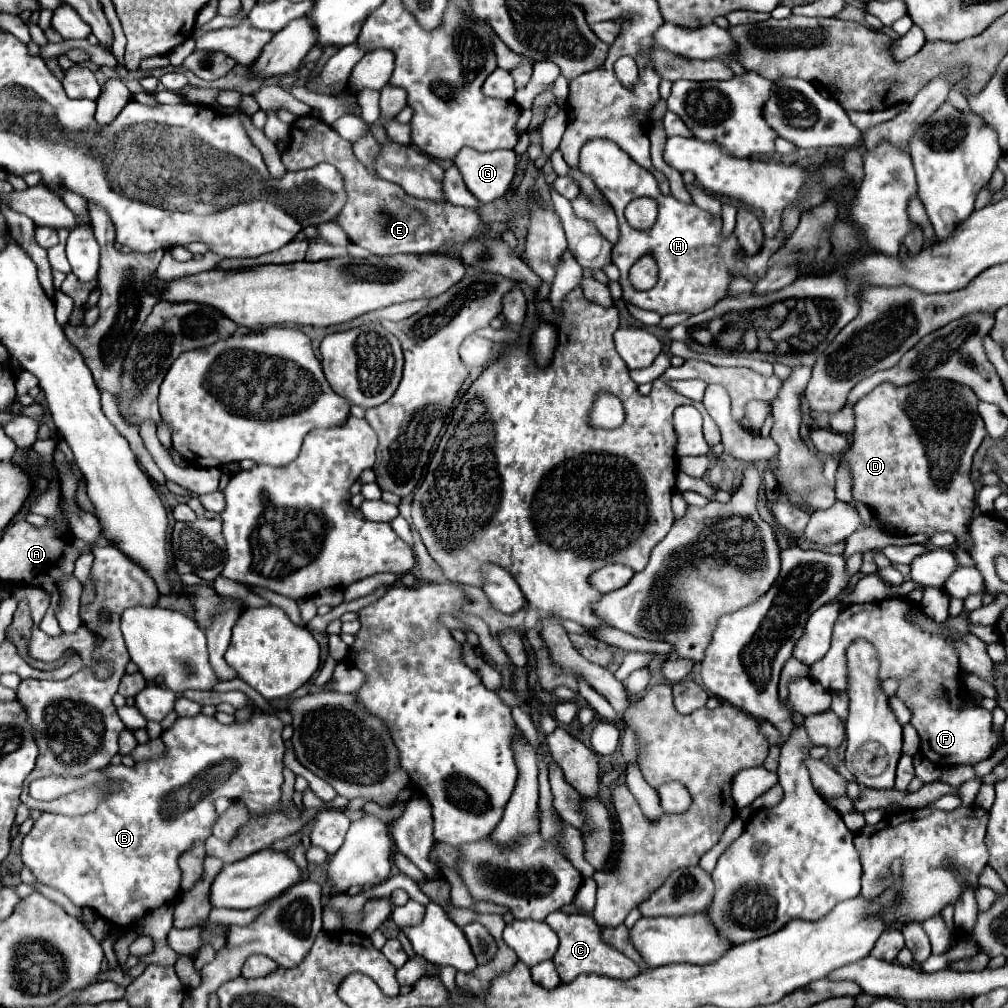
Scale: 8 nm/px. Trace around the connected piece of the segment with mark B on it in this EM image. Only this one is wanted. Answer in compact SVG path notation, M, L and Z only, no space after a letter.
M264 711L252 713L252 717L246 723L232 723L232 725L222 725L214 717L206 717L202 713L198 713L196 717L178 717L176 723L162 733L162 741L166 745L164 757L150 759L150 761L140 761L134 767L110 765L110 767L106 767L102 771L88 773L86 777L80 777L80 779L62 779L62 777L56 777L56 783L74 783L72 785L74 791L78 791L78 789L90 789L90 787L94 787L94 783L102 783L102 779L114 779L114 781L118 781L118 789L114 793L108 793L98 803L98 807L92 813L80 815L80 817L66 817L66 815L56 815L56 813L42 813L40 819L34 823L32 831L24 837L24 843L22 843L22 861L24 861L24 865L28 865L32 869L32 873L36 875L36 879L40 883L62 891L78 907L90 907L90 909L94 909L108 923L112 923L116 927L128 927L132 923L138 923L148 911L152 911L156 907L162 907L166 903L172 903L180 895L178 891L180 891L182 871L178 869L178 859L188 849L192 849L194 841L206 841L210 837L212 825L218 819L218 813L214 809L214 801L218 797L226 797L230 801L238 801L240 799L248 807L250 815L258 815L258 817L268 815L268 813L282 813L284 811L284 805L282 805L282 783L284 783L284 779L282 779L282 769L284 769L282 757L284 757L286 747L284 747L284 741L280 737L282 729L284 729L284 723L274 713L264 713Z

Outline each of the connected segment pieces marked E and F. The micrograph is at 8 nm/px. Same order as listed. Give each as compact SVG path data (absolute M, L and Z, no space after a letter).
M298 117L290 131L290 145L282 153L282 163L290 171L314 167L318 163L330 163L338 167L344 177L348 201L342 209L338 223L350 237L352 243L368 249L374 255L396 255L396 253L440 253L460 247L474 237L484 233L482 219L474 209L456 207L448 201L430 201L408 195L400 185L384 181L370 173L352 153L352 143L342 139L330 125L318 117Z
M882 599L878 603L850 605L846 607L832 635L830 651L810 667L810 677L824 689L848 691L846 647L856 639L870 641L878 651L878 679L896 679L896 697L910 709L910 725L920 735L920 751L934 765L974 765L988 759L1000 733L992 729L992 713L972 703L972 697L960 681L960 661L954 645L940 635L920 631L916 625L904 619L908 605L900 599Z

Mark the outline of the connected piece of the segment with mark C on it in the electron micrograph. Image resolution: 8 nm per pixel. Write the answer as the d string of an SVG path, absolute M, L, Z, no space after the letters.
M556 911L556 913L550 913L550 917L546 917L546 923L554 929L554 933L560 939L558 951L552 961L556 965L556 971L562 983L570 983L580 973L598 973L598 975L606 975L612 979L632 979L640 973L634 961L630 961L624 953L620 953L606 941L602 941L600 927L590 915L568 915L568 913Z

